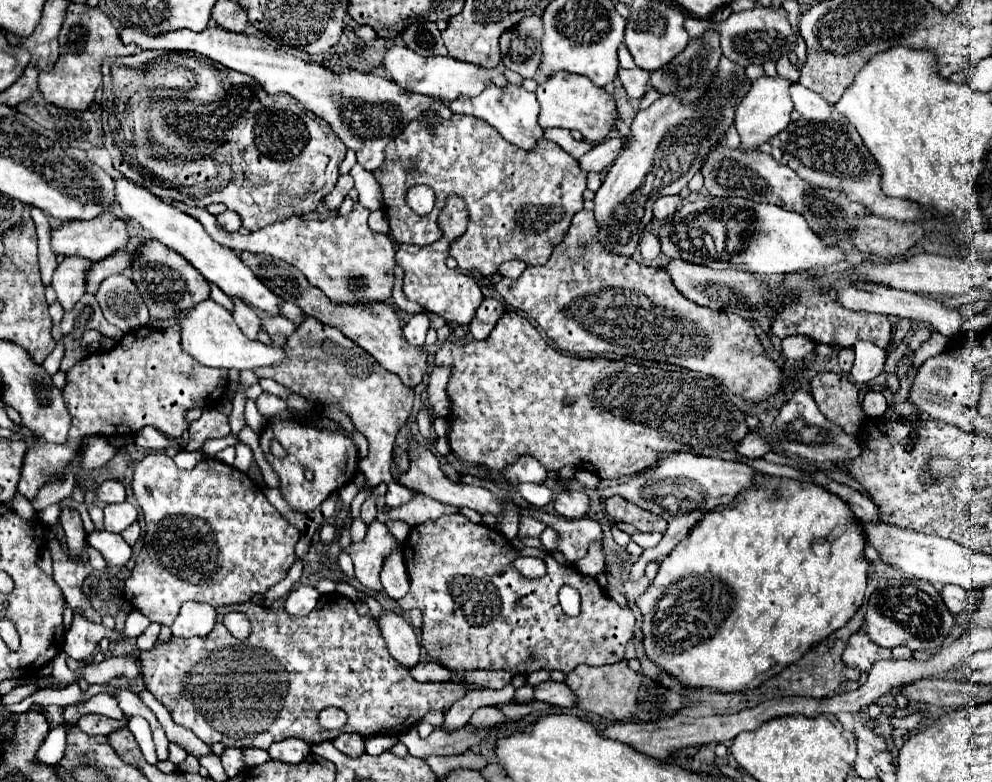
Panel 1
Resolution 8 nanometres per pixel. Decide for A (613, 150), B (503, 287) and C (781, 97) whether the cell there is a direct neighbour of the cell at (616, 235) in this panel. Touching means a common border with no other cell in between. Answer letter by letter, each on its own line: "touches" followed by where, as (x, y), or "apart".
A: touches (621, 151)
B: touches (600, 242)
C: touches (739, 102)

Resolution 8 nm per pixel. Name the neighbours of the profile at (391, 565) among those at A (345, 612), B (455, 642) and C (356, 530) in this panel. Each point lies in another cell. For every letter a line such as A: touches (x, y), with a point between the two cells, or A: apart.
A: apart
B: touches (407, 575)
C: apart

